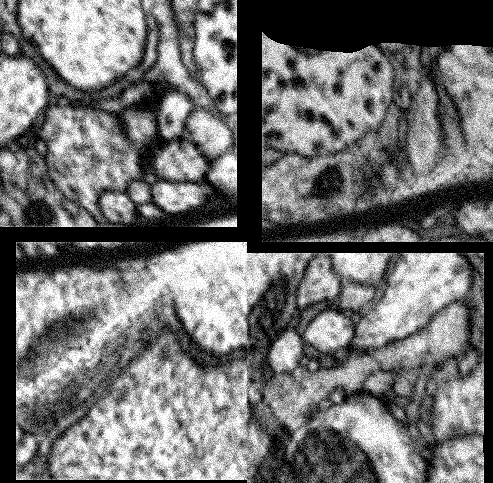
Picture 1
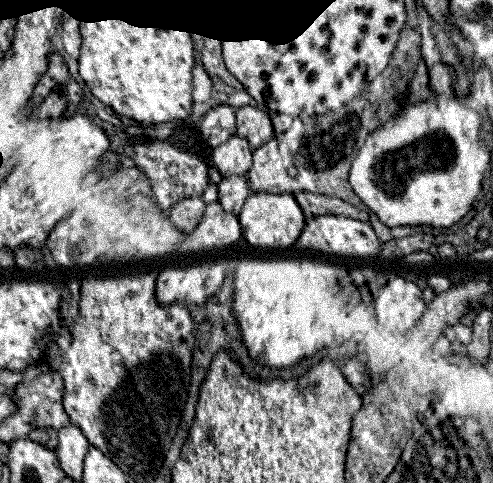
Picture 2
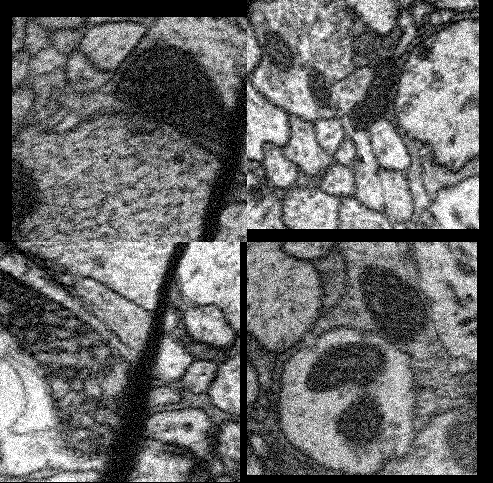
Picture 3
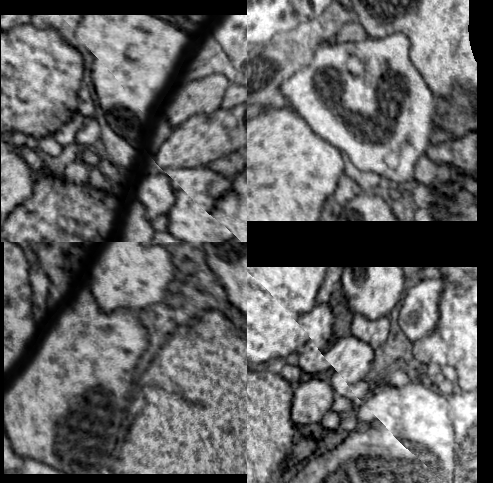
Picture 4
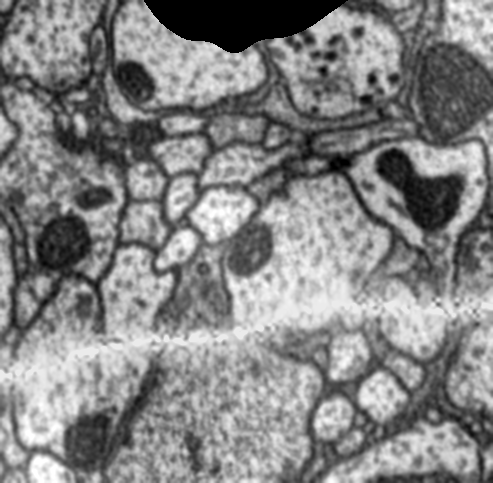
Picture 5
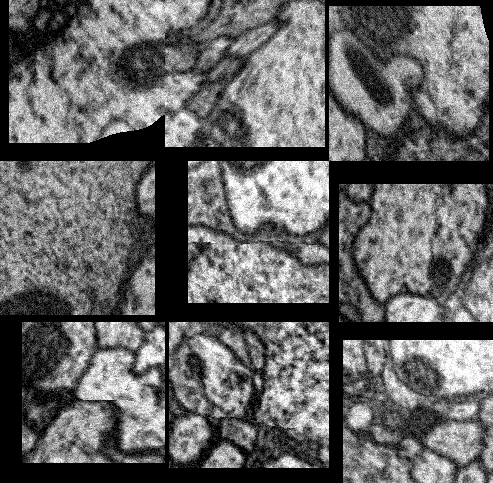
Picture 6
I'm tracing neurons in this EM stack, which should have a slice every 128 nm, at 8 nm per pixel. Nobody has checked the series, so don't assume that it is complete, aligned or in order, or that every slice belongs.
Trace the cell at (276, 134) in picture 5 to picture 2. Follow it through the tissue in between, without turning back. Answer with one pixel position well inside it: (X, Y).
(280, 123)

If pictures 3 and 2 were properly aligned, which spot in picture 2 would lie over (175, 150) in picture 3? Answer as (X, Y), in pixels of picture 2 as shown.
(199, 435)

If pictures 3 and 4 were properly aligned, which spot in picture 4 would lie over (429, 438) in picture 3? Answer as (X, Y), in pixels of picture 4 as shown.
(405, 20)

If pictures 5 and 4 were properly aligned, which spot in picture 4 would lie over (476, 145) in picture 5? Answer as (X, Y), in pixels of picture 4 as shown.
(403, 48)

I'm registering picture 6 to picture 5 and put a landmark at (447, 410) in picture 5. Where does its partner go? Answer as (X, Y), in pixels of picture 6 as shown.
(285, 444)

